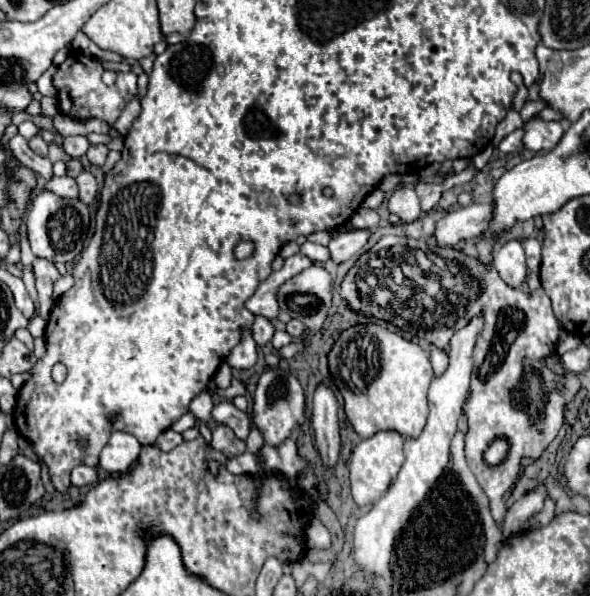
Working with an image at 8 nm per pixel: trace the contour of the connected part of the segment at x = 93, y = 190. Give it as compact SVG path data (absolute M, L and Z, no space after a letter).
M83 168L83 172L75 180L79 184L79 200L85 204L91 204L97 196L97 190L99 190L95 176L87 168Z

